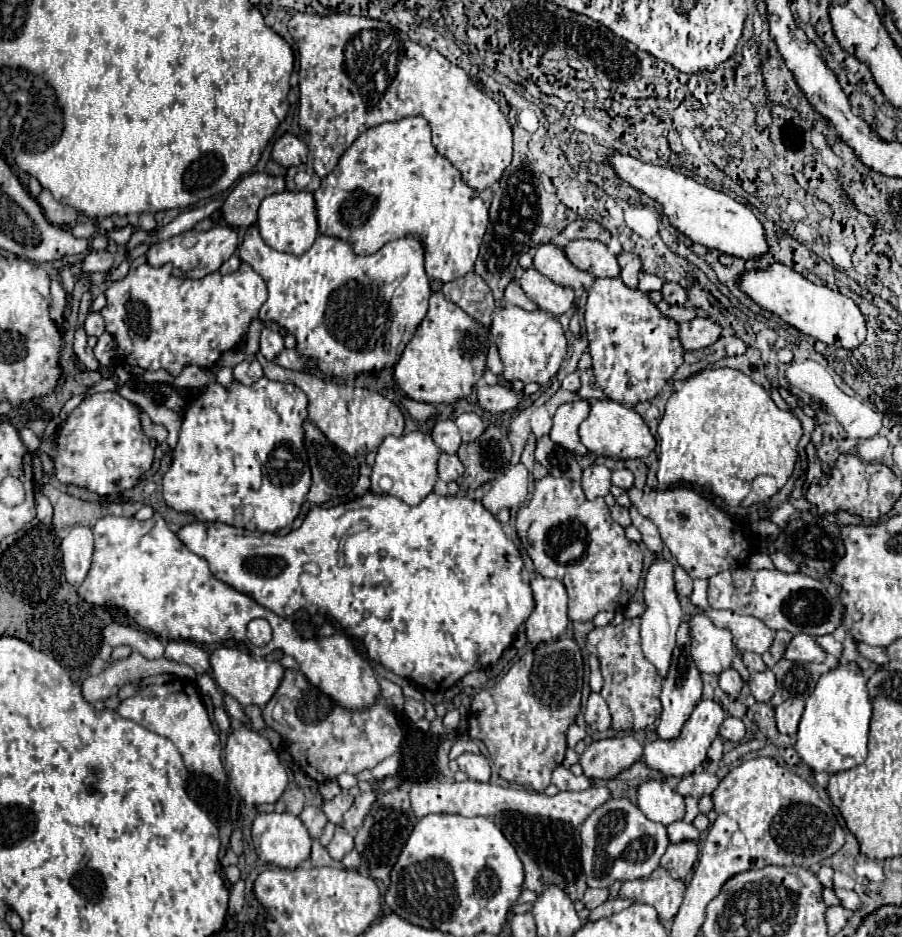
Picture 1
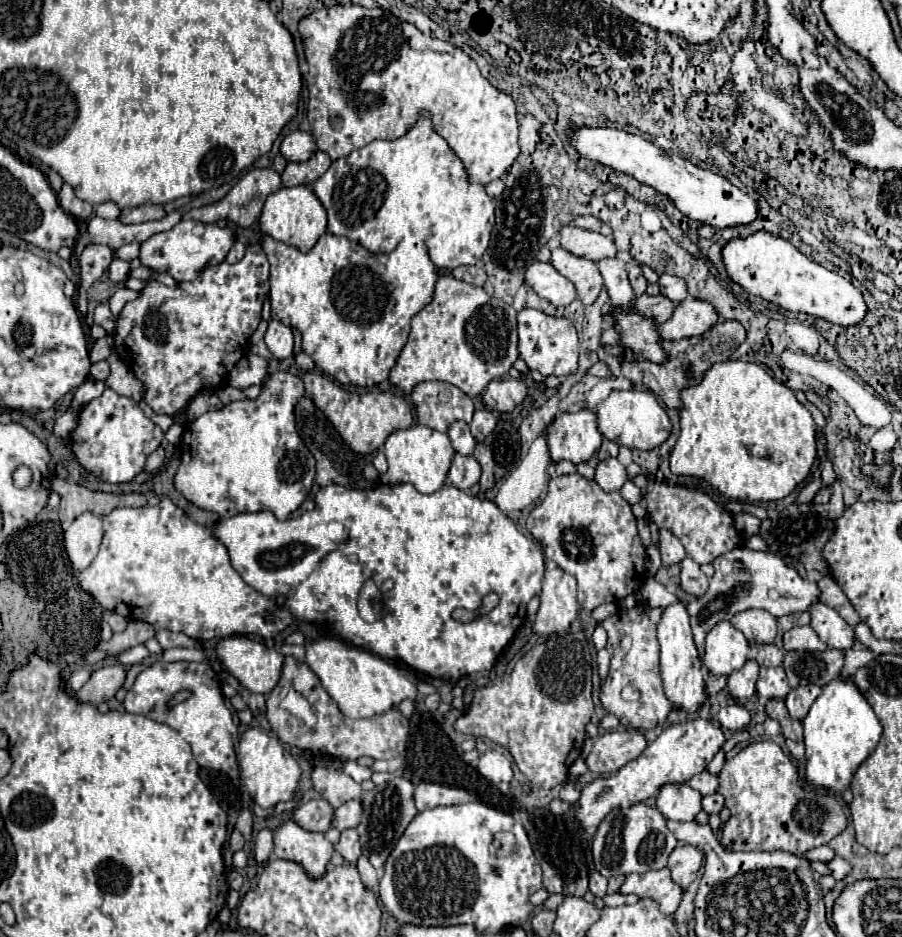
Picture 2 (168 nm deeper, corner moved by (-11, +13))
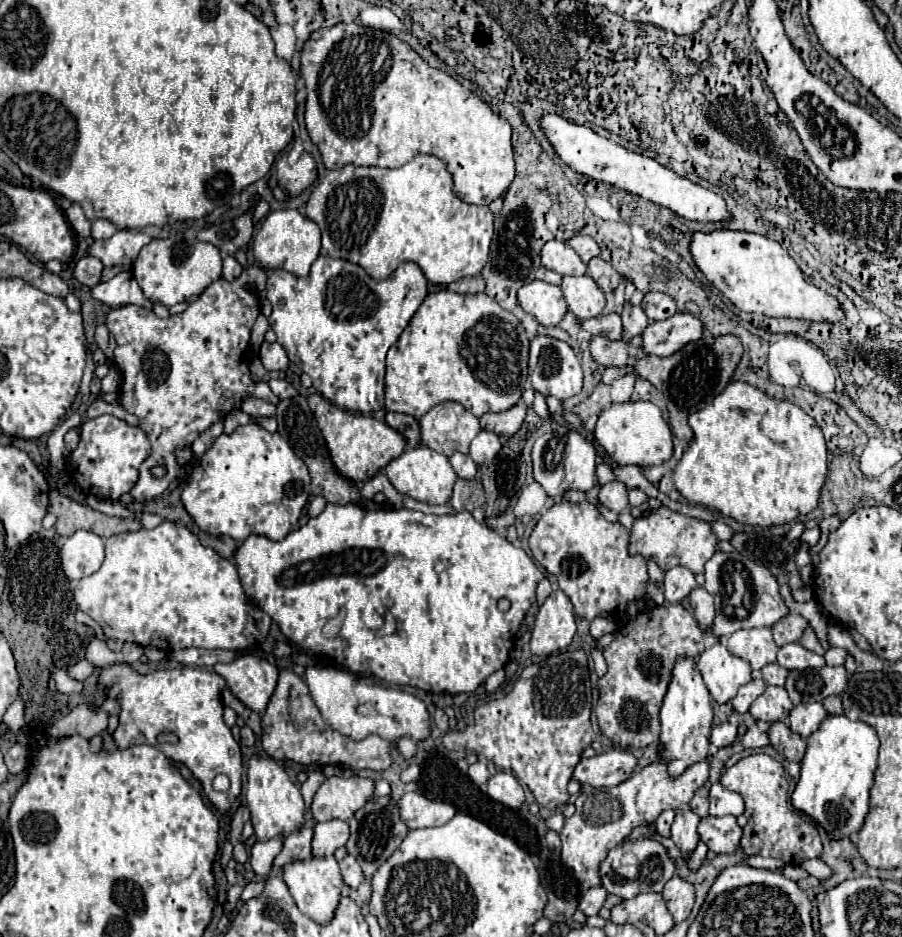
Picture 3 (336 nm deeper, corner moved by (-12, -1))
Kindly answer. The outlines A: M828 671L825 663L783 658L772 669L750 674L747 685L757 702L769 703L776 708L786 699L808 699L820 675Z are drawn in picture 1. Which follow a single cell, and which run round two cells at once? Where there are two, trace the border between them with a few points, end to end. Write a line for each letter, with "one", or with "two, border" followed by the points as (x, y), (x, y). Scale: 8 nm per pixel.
A: two, border (772, 669), (771, 671), (776, 681), (776, 690), (769, 702)

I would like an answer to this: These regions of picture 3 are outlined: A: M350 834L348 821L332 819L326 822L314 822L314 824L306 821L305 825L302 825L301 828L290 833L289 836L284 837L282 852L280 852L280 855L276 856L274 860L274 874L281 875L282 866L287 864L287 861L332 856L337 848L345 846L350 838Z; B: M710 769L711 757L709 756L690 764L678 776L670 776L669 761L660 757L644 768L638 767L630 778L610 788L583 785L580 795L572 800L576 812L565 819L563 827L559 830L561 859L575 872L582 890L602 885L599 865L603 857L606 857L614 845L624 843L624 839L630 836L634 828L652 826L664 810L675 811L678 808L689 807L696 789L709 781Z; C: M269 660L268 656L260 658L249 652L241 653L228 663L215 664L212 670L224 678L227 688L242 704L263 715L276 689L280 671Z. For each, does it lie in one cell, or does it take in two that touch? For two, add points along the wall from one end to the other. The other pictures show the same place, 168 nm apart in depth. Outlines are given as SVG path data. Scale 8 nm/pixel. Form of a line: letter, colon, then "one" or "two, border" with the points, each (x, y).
A: two, border (313, 824), (311, 844), (313, 856)
B: one
C: one

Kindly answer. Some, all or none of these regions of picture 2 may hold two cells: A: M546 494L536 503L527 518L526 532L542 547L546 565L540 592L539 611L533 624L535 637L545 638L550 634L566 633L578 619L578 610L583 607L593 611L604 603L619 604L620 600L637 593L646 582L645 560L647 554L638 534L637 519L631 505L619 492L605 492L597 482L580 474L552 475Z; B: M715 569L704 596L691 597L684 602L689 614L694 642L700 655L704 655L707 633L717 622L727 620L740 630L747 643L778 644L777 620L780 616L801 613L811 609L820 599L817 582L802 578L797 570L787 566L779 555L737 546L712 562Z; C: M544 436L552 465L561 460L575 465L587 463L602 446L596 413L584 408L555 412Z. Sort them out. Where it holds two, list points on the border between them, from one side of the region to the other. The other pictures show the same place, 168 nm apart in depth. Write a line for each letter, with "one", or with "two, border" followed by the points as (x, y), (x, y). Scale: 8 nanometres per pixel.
A: two, border (547, 562), (553, 562), (574, 577), (576, 583), (575, 599), (580, 606)
B: two, border (778, 618), (766, 609), (752, 608), (739, 611), (727, 620)
C: one

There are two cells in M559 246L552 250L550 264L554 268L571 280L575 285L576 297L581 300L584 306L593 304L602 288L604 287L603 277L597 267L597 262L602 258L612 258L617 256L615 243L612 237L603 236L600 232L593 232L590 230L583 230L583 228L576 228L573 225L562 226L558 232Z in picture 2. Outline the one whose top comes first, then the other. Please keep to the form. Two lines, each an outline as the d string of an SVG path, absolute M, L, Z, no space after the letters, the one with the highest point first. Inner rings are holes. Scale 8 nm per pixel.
M566 225L560 228L558 236L561 248L596 263L602 258L612 258L618 254L612 237L603 236L600 232Z
M557 246L552 250L550 264L553 264L559 274L573 282L576 297L585 307L597 300L604 287L604 281L596 262L575 256L561 246Z

